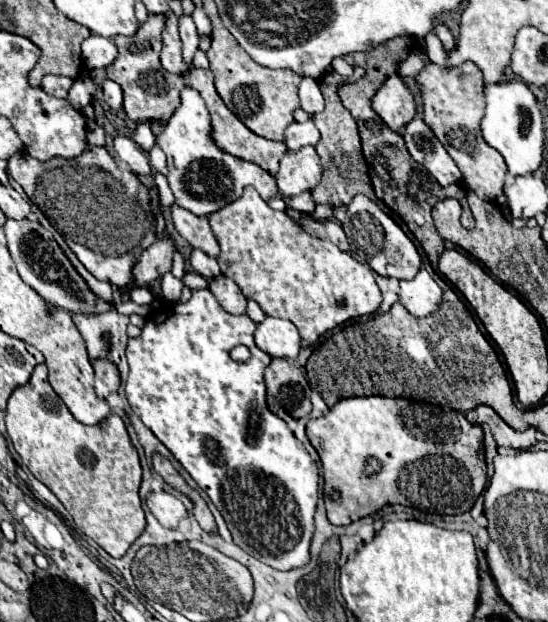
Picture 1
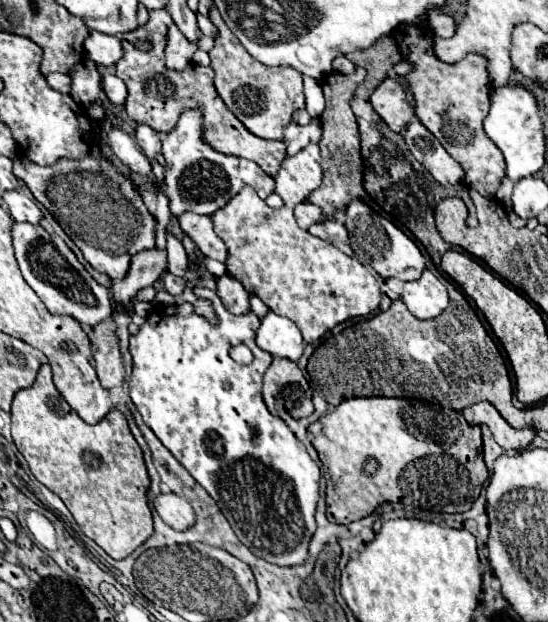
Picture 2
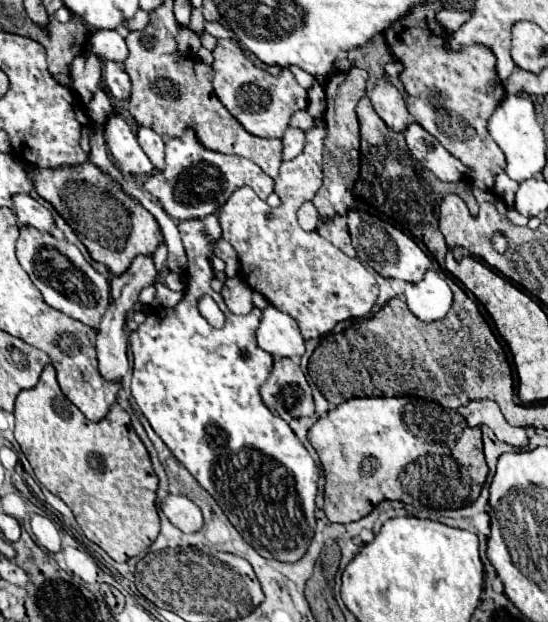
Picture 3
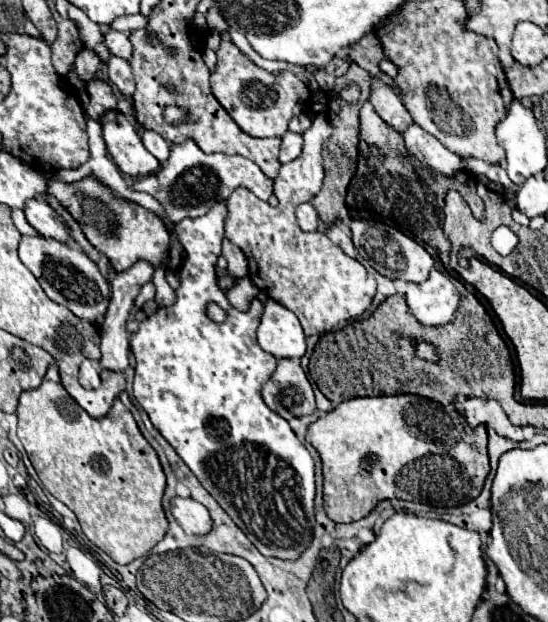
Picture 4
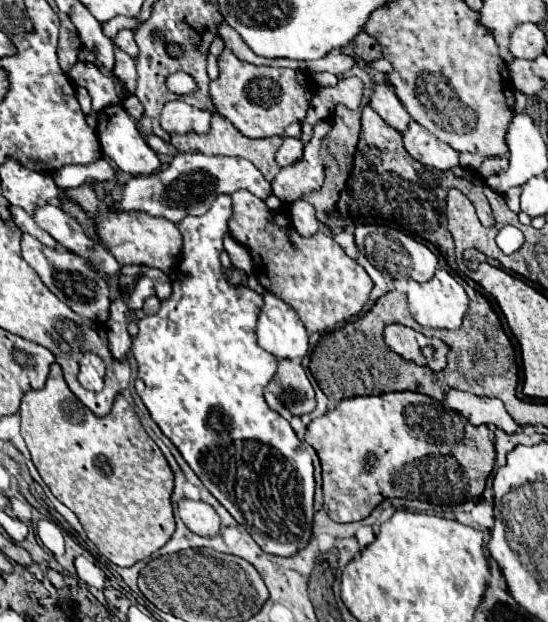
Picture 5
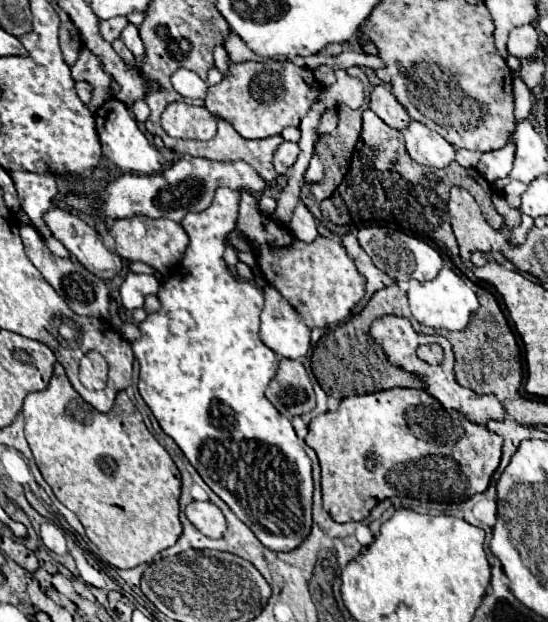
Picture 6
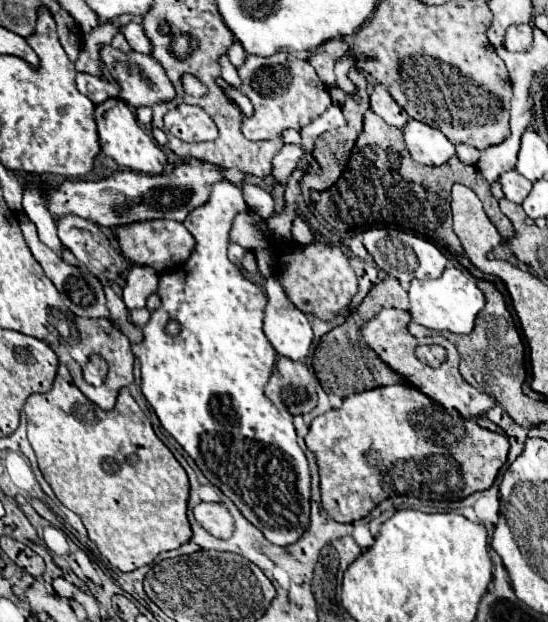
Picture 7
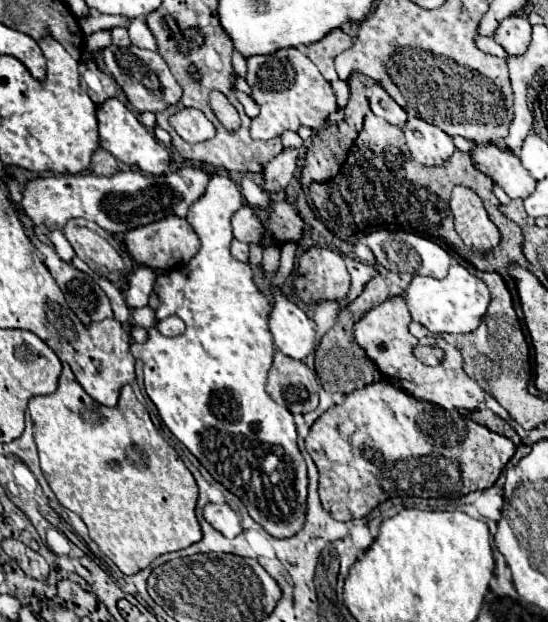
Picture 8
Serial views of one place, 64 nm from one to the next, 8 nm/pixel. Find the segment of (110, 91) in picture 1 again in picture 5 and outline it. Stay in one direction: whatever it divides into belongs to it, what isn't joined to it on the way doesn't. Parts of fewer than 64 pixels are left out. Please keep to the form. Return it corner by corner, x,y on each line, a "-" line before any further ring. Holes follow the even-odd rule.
114,48
116,52
116,66
114,66
114,76
126,82
128,90
132,92
136,86
136,64
134,58
128,56
126,52
120,52
120,48

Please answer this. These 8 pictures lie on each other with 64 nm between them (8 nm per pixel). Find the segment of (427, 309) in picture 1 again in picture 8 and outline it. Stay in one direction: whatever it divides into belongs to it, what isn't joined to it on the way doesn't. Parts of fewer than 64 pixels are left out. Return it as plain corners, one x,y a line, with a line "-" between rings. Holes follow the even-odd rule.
454,262
444,280
436,280
430,276
414,276
406,290
406,302
412,314
412,320
420,322
430,332
466,334
480,326
480,320
484,318
484,312
488,310
488,304
490,304
490,292
480,276
476,276
468,268

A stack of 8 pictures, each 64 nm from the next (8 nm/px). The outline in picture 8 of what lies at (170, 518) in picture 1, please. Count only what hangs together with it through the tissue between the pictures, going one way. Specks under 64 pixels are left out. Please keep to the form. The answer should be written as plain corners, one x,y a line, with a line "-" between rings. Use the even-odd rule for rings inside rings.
208,504
204,508
204,518
226,538
240,534
240,518
228,504

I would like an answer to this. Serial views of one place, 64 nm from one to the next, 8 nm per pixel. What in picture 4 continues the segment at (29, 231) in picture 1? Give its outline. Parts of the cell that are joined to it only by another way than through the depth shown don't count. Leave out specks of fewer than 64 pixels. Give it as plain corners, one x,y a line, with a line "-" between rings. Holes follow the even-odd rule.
22,236
18,252
20,252
20,260
30,268
30,272
38,278
44,292
54,302
68,306
78,318
88,320
92,324
104,320
104,314
108,310
110,286
100,274
100,270
96,268
96,264
84,252
78,252
68,244
42,236

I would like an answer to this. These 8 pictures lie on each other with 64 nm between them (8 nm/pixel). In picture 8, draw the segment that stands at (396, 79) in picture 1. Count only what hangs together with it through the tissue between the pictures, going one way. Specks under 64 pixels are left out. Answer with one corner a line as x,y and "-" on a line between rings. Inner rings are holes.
374,84
370,90
368,90
368,100
370,100
370,108
376,116
388,120
392,126
402,126
406,122
406,112
404,108
400,108
390,96
388,92
380,86
380,84

